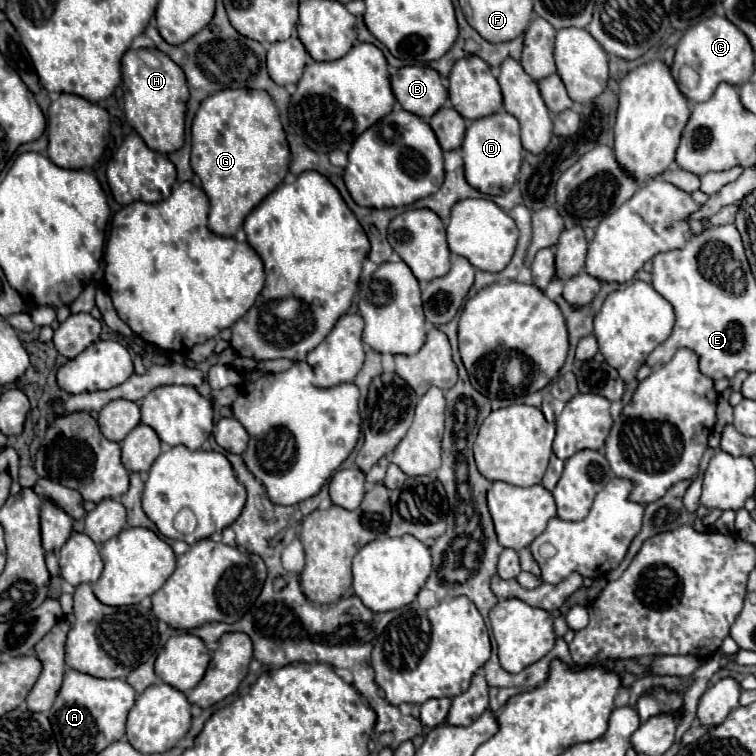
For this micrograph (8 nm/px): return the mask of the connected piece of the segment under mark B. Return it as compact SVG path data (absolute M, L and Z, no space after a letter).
M402 66L390 84L400 106L420 118L430 118L448 98L440 74L428 66Z

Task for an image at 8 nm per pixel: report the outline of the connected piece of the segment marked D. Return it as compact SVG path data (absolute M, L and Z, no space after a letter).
M500 110L492 116L470 122L466 128L466 134L464 134L462 154L464 154L466 180L468 180L468 184L472 184L472 188L480 190L482 194L490 194L490 196L508 192L512 188L512 184L516 182L516 174L518 174L520 162L522 162L518 120L512 114Z

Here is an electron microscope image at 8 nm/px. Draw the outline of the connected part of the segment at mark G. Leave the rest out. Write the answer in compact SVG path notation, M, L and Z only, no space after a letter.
M236 88L202 100L192 122L190 164L210 200L208 228L218 236L234 236L248 212L282 184L290 164L286 134L268 92Z

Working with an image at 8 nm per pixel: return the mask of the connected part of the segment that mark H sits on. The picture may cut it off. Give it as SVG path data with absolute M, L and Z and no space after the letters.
M155 48L128 50L122 58L122 87L125 120L142 136L148 148L160 154L180 150L184 144L184 112L189 99L184 72Z

